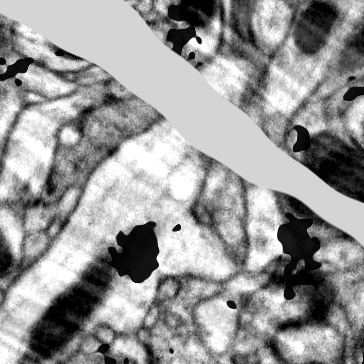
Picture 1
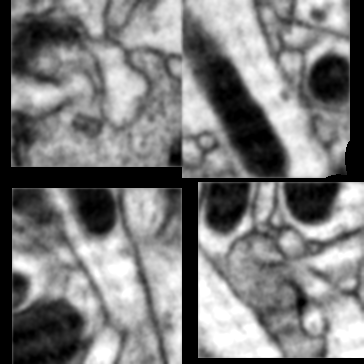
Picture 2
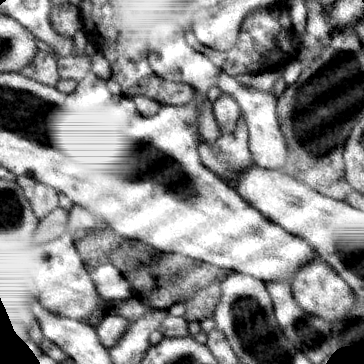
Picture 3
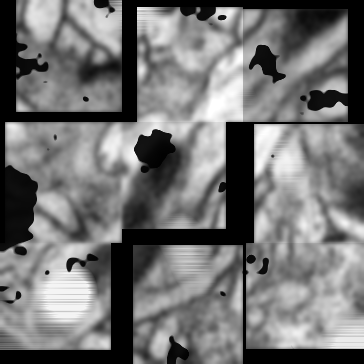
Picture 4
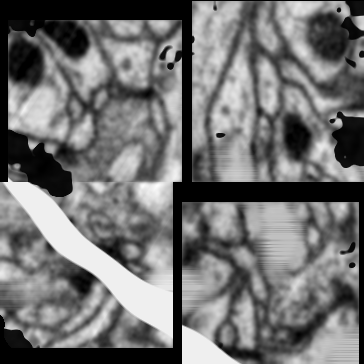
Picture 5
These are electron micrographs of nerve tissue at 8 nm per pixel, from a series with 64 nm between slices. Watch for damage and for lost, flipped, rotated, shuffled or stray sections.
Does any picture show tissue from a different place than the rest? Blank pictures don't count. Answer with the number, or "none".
none

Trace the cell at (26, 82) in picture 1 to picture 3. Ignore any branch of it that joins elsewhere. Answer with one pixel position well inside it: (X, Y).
(131, 347)

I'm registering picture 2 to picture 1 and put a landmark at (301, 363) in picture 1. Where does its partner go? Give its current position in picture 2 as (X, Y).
(31, 114)

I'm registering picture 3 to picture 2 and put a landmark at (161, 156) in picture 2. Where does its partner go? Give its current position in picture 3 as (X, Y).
(106, 25)

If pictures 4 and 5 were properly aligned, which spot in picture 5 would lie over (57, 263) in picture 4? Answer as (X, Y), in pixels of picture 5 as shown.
(110, 321)

